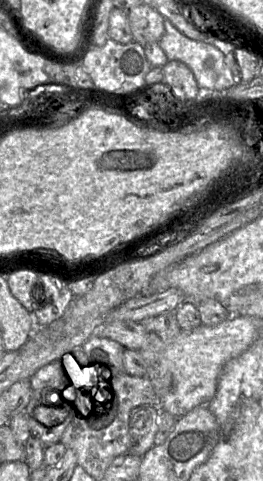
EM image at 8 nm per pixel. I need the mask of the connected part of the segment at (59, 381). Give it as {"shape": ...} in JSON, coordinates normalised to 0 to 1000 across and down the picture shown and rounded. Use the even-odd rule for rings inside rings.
{"shape":[[[205,751],[156,763],[118,782],[110,798],[122,809],[122,823],[91,850],[99,873],[103,863],[114,863],[114,857],[133,852],[137,846],[163,842],[163,834],[194,821],[209,819],[209,830],[224,830],[221,838],[228,836],[228,842],[247,842],[247,830],[236,819],[221,817],[221,809],[236,807],[247,798],[247,778],[232,751]],[[179,811],[194,813],[194,821],[171,815]]]}

